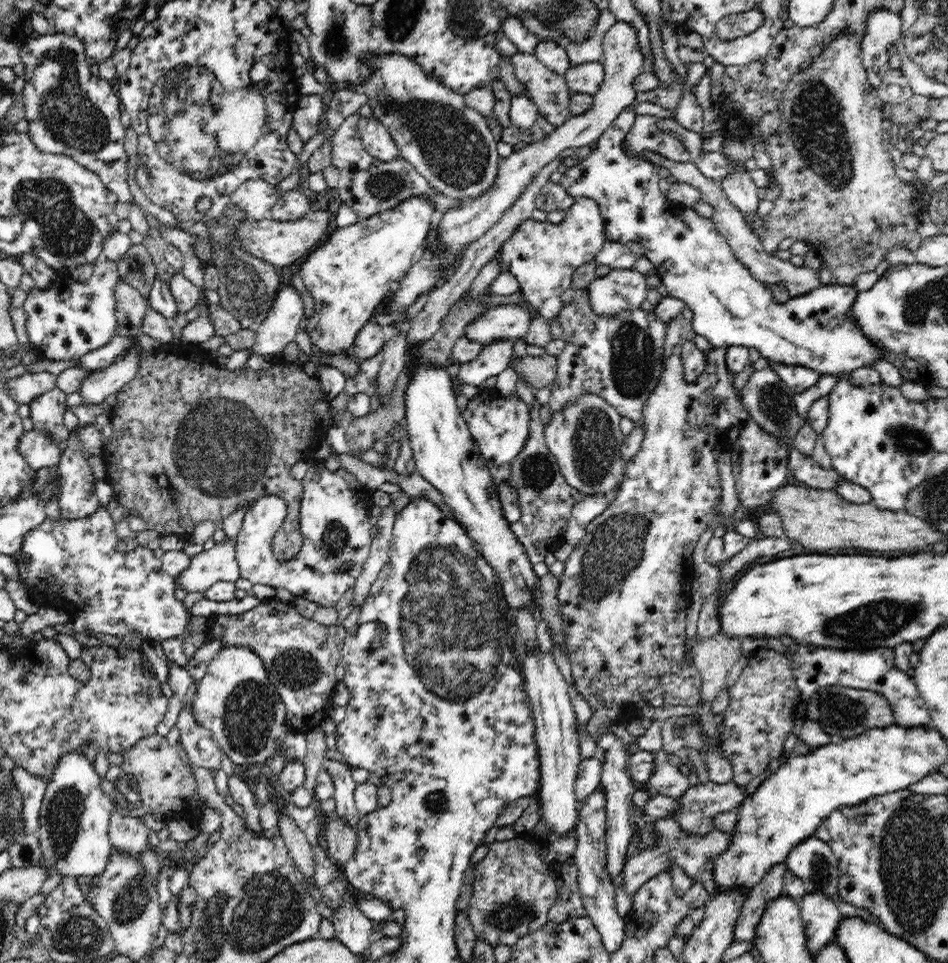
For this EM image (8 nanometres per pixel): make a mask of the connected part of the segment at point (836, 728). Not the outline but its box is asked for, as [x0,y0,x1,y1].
[813,685,896,739]

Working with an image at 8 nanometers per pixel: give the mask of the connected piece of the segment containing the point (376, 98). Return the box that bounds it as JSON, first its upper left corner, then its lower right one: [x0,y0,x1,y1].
[357,54,499,198]

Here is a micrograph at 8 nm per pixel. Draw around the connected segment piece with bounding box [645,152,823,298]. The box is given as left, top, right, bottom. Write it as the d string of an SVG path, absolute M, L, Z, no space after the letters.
M650 152L645 155L648 157L648 161L656 164L658 168L667 168L677 182L690 184L700 191L703 200L714 207L715 211L711 218L715 222L716 229L718 229L720 234L726 238L726 241L732 248L736 258L738 258L738 260L740 260L760 282L763 282L768 286L771 283L782 283L789 292L789 298L806 294L823 285L822 281L820 281L818 270L802 265L795 266L790 263L789 260L781 260L774 255L766 253L756 234L753 233L750 226L746 225L743 214L726 198L726 193L722 191L720 182L712 181L711 179L706 178L706 176L703 176L700 173L700 170L698 170L698 168L690 161L686 163L671 162L670 160L665 160L664 158L657 156L656 153Z

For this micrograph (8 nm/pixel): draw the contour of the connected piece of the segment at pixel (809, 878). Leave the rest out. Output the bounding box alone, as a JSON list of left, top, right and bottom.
[785,836,844,917]

